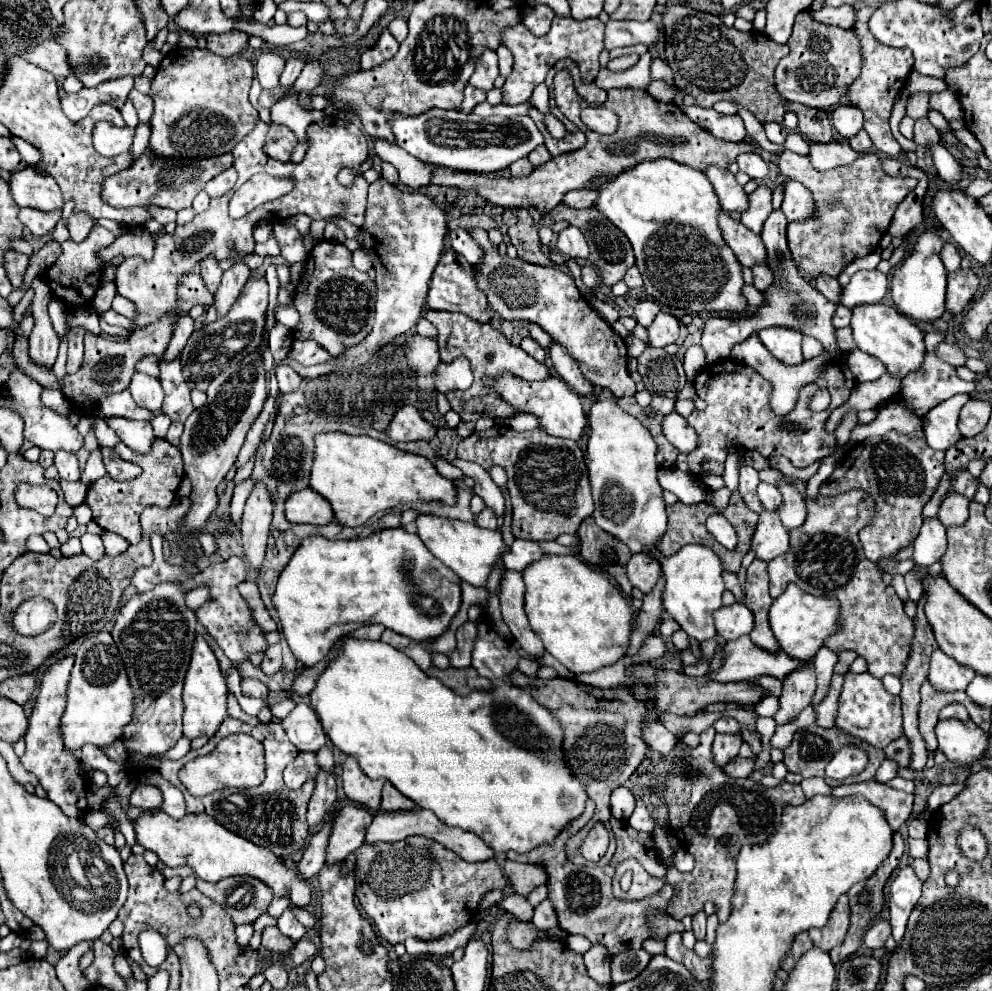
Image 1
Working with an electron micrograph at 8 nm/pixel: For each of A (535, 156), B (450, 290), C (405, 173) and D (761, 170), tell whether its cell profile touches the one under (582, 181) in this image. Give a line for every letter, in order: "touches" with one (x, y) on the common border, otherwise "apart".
A: touches (543, 162)
B: apart
C: touches (430, 173)
D: touches (742, 153)

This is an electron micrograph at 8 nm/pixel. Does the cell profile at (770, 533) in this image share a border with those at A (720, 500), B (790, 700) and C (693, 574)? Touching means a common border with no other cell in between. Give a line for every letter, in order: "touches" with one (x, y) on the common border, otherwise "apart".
A: apart
B: apart
C: apart

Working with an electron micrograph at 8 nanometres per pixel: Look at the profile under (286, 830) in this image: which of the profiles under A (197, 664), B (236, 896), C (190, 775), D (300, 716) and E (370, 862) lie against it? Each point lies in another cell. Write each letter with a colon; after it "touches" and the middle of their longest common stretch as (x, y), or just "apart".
A: touches (218, 729)
B: apart
C: touches (225, 788)
D: touches (288, 737)
E: apart

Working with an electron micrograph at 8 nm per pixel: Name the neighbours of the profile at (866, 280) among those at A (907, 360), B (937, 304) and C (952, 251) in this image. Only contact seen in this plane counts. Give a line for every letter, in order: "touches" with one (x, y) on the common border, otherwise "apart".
A: touches (867, 303)
B: touches (889, 285)
C: apart

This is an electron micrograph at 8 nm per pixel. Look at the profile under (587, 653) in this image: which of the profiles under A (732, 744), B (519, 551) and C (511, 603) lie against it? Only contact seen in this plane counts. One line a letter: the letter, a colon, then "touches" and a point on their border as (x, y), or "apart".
A: apart
B: touches (531, 563)
C: touches (527, 616)

